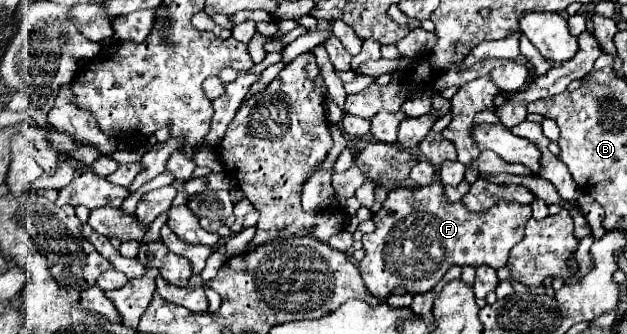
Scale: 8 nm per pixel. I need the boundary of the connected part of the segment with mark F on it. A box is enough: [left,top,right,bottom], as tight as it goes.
[358,181,532,301]

